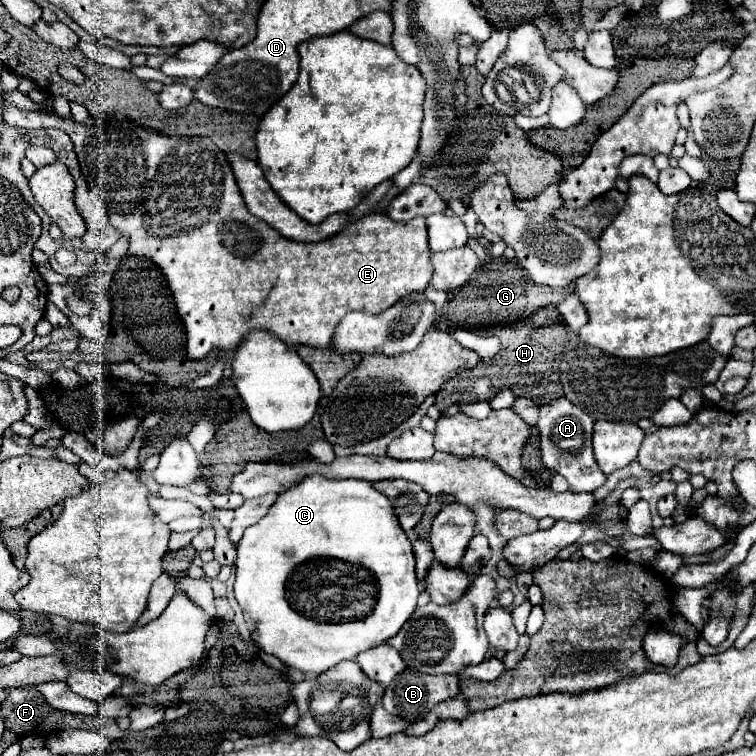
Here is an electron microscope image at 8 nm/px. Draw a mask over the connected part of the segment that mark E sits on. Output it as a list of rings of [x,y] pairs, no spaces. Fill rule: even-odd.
[[[16,107],[4,109],[4,121],[24,129],[62,129],[70,135],[88,187],[92,183],[106,201],[112,225],[122,235],[130,235],[128,253],[152,259],[164,273],[164,289],[168,289],[168,297],[176,305],[176,321],[184,329],[184,347],[192,361],[204,359],[212,349],[236,349],[250,329],[266,329],[292,345],[328,347],[336,325],[348,311],[380,313],[410,293],[424,293],[432,281],[424,217],[396,223],[386,213],[370,213],[328,241],[288,241],[246,209],[230,163],[208,137],[158,135],[134,125],[130,119],[112,119],[98,127],[86,127],[72,119]],[[216,205],[220,205],[220,217],[196,215],[216,213]]]

